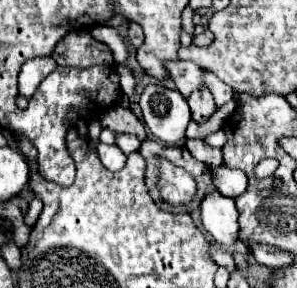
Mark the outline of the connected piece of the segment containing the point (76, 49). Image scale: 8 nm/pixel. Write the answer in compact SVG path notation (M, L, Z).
M73 31L65 35L53 55L57 65L63 67L93 67L93 65L113 65L111 49L93 39L89 31Z

